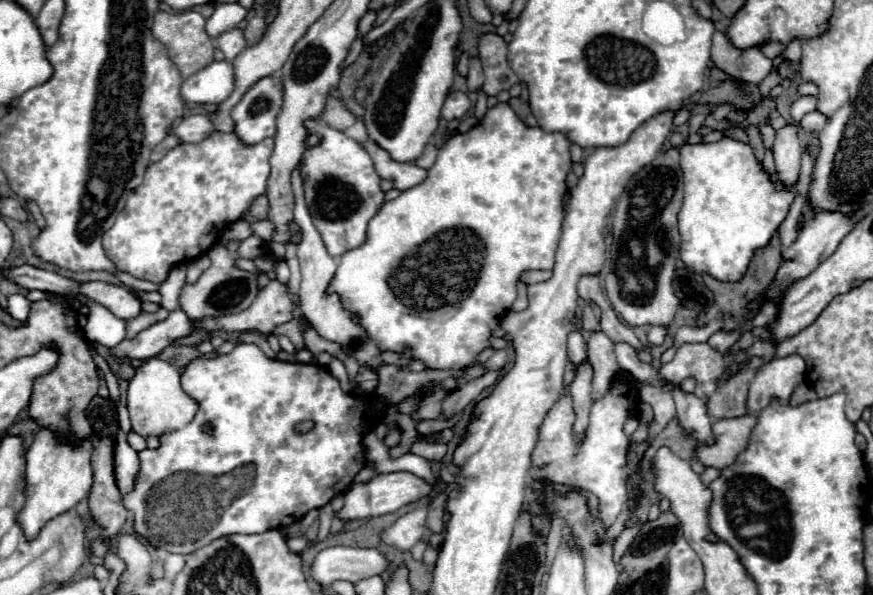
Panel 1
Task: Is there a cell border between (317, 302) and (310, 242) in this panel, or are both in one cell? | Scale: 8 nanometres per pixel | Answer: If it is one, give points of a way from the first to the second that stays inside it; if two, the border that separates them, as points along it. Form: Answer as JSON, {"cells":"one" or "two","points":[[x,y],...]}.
{"cells":"one","points":[[319,272]]}

